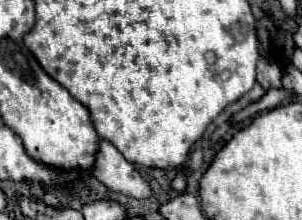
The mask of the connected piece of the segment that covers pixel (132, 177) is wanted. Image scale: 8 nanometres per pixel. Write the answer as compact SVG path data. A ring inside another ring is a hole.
M101 140L101 144L99 144L93 176L97 180L101 180L113 192L133 196L133 198L149 198L149 196L153 196L153 190L151 190L149 182L107 140Z

